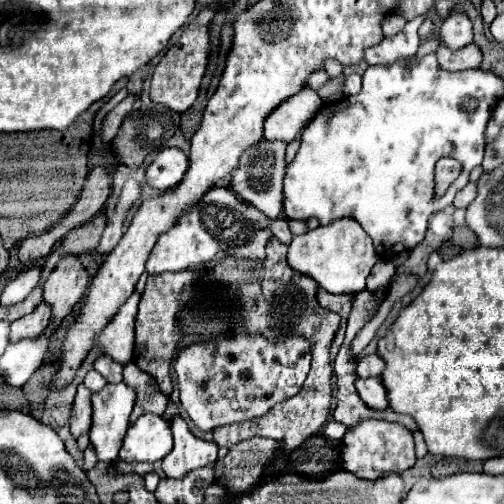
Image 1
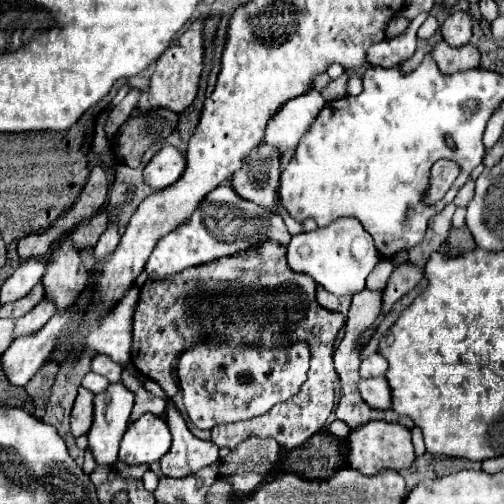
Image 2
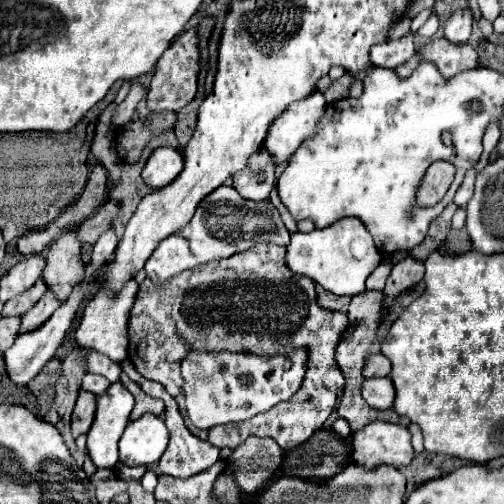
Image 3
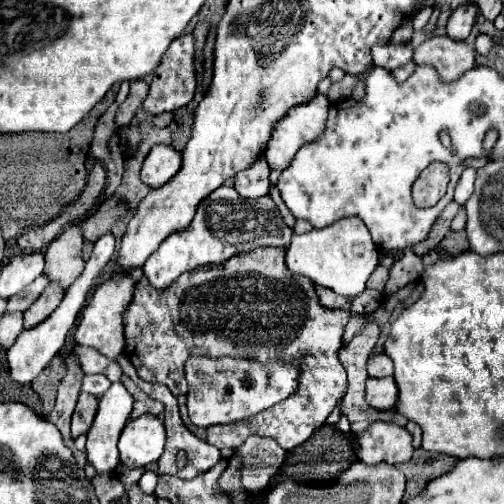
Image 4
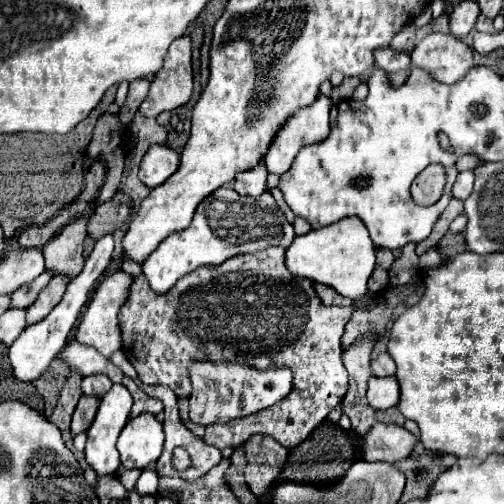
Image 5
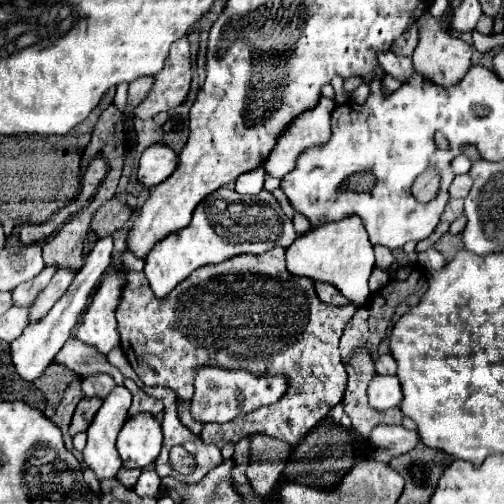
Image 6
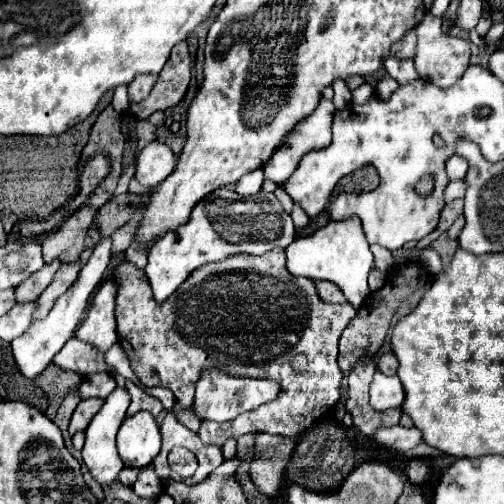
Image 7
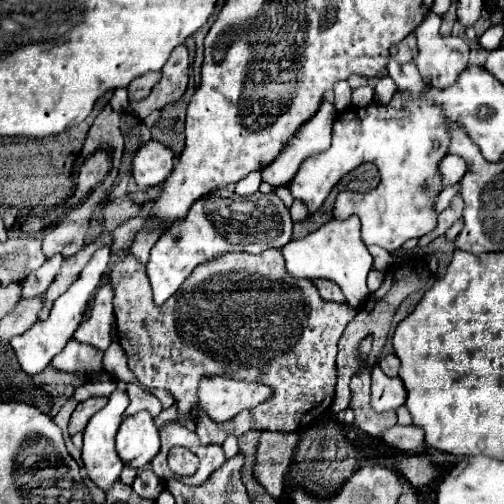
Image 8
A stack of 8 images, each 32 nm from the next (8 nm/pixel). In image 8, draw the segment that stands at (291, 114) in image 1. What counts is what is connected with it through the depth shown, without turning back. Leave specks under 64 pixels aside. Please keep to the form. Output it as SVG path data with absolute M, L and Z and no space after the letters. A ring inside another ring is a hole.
M324 100L320 104L316 116L312 116L312 120L308 120L308 124L304 124L296 132L296 136L288 144L288 148L284 148L284 152L280 152L280 156L276 156L272 166L262 170L262 180L274 188L290 184L292 176L296 176L300 164L308 156L326 152L330 148L332 124L334 124L336 116L338 116L336 108Z

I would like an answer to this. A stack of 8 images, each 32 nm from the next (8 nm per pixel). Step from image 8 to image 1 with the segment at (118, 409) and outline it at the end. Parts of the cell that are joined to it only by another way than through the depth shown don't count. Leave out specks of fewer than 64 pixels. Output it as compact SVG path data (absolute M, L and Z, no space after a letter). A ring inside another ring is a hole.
M124 382L108 384L92 396L94 416L90 428L90 444L100 462L114 462L128 430L128 416L132 412L136 392Z

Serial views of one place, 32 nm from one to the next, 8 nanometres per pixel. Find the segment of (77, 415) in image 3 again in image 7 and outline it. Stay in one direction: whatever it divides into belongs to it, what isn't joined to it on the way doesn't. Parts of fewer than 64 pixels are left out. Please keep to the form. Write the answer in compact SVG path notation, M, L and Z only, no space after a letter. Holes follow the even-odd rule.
M102 398L82 400L82 402L78 404L78 408L74 410L74 414L72 414L70 428L68 428L70 436L74 436L74 434L80 432L80 430L86 430L86 426L88 426L90 420L92 420L92 416L94 416L102 406L104 406L104 400L102 400Z

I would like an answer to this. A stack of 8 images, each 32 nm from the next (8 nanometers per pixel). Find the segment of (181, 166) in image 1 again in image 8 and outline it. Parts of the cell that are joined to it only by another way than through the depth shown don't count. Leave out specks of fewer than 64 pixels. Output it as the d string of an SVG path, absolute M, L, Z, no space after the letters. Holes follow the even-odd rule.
M144 142L132 158L132 178L140 188L162 184L174 168L174 154L160 142Z

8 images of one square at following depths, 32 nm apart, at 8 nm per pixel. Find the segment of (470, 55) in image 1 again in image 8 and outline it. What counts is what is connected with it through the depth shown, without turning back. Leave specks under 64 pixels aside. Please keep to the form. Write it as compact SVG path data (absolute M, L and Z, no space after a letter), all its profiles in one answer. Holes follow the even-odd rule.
M430 12L424 22L416 28L416 38L418 38L418 58L416 58L416 66L424 78L424 82L432 88L438 88L438 90L444 90L448 86L452 86L458 78L458 74L468 66L468 54L470 54L470 48L468 44L462 40L462 38L454 38L454 36L448 36L448 38L442 38L438 34L438 28L440 28L440 22L442 18L434 12Z

